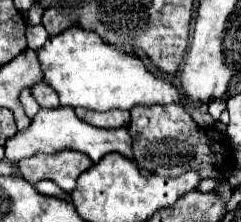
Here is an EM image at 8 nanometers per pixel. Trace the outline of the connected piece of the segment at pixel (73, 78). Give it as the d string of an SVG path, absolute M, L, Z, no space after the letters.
M77 26L67 28L65 32L47 38L37 56L43 68L43 80L57 90L63 106L81 106L87 110L131 110L133 106L179 103L201 128L210 128L215 123L209 113L205 116L199 108L191 108L173 84L151 72L141 56L109 46L97 32Z

